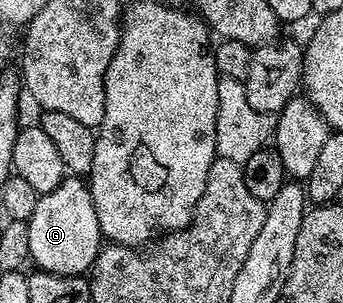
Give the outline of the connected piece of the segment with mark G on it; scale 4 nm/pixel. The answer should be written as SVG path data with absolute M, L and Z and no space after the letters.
M66 177L50 193L39 196L34 205L34 213L29 217L28 232L30 233L30 260L39 270L58 275L87 276L96 263L102 246L100 222L94 209L91 186L83 178Z

